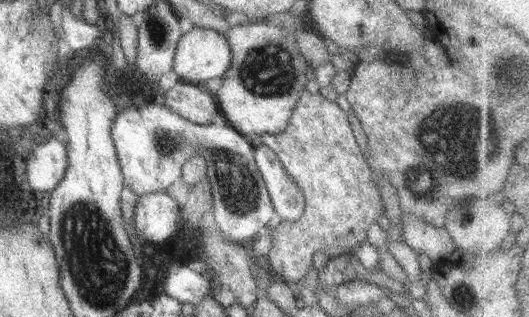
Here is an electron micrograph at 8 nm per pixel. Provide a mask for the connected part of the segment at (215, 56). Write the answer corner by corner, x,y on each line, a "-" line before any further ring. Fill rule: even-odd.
195,27
183,34
176,45
173,70
184,83
203,85
208,79
221,78
230,67
232,52
227,36
213,29

